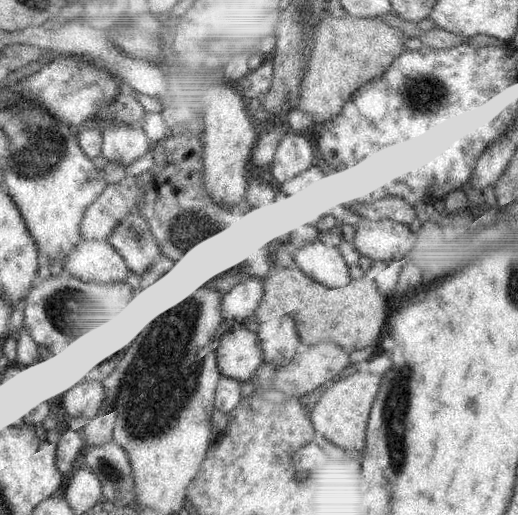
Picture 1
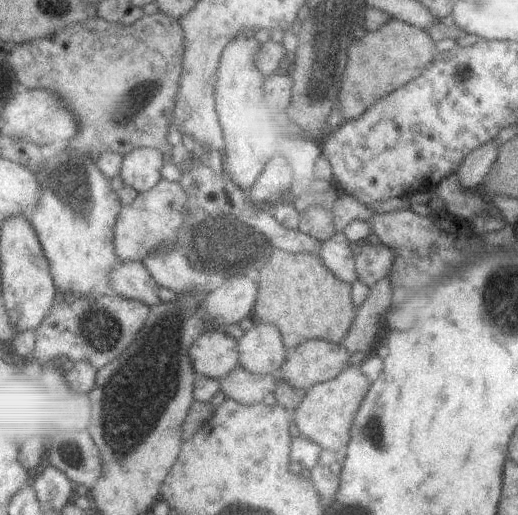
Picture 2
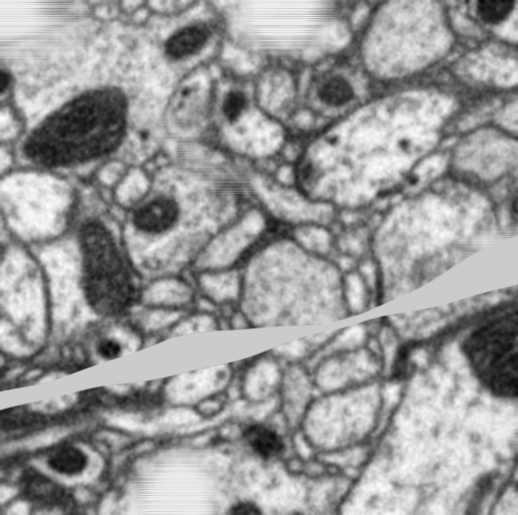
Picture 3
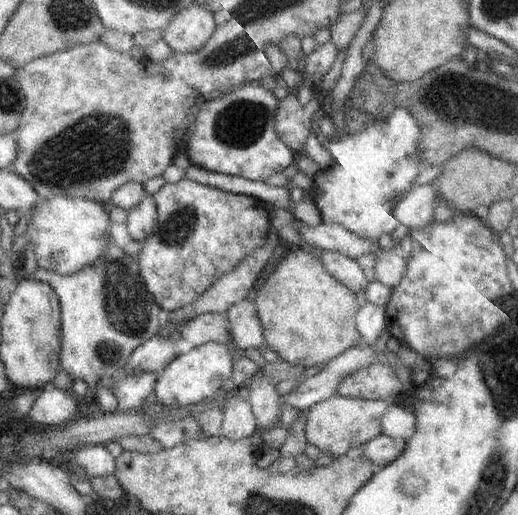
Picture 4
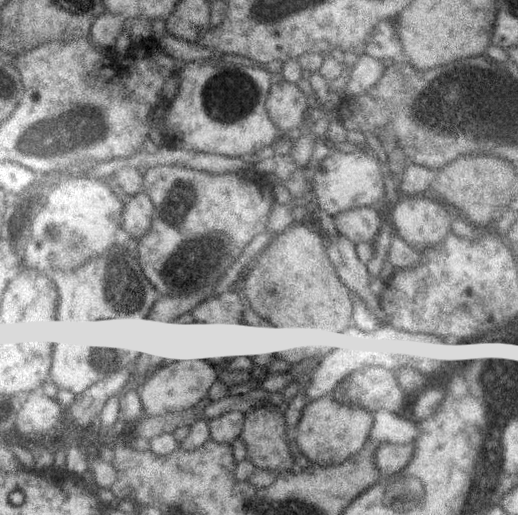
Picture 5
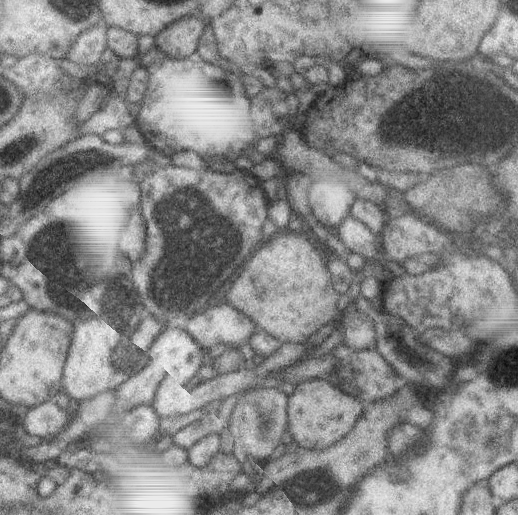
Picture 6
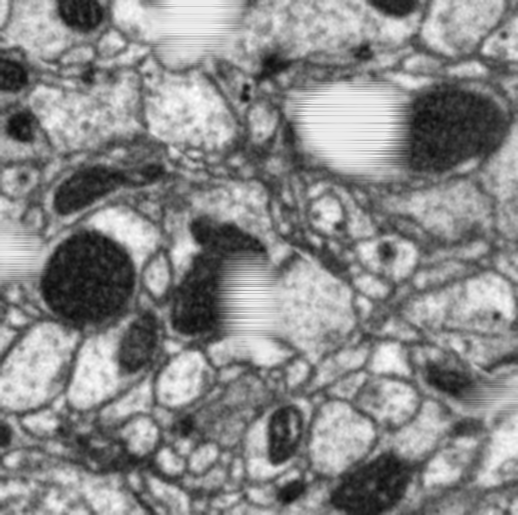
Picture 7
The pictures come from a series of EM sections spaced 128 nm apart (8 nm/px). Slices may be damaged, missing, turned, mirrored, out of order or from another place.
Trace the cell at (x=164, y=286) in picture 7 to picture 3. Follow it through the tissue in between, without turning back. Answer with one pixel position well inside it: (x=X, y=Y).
(x=134, y=186)

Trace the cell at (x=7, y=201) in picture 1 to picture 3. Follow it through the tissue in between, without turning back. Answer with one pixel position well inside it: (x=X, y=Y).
(x=19, y=324)

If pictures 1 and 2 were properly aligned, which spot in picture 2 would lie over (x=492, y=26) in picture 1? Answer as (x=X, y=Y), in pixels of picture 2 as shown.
(x=505, y=22)

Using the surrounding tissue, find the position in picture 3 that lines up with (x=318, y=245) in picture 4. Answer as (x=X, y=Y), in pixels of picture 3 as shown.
(x=306, y=227)

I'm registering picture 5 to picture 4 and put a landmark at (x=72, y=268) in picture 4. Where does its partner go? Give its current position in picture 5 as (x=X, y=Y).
(x=65, y=244)

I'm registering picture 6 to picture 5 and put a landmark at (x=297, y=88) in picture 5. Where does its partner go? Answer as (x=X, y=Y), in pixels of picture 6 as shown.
(x=286, y=89)

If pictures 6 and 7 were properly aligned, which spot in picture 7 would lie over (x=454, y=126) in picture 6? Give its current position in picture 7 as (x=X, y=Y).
(x=454, y=129)

